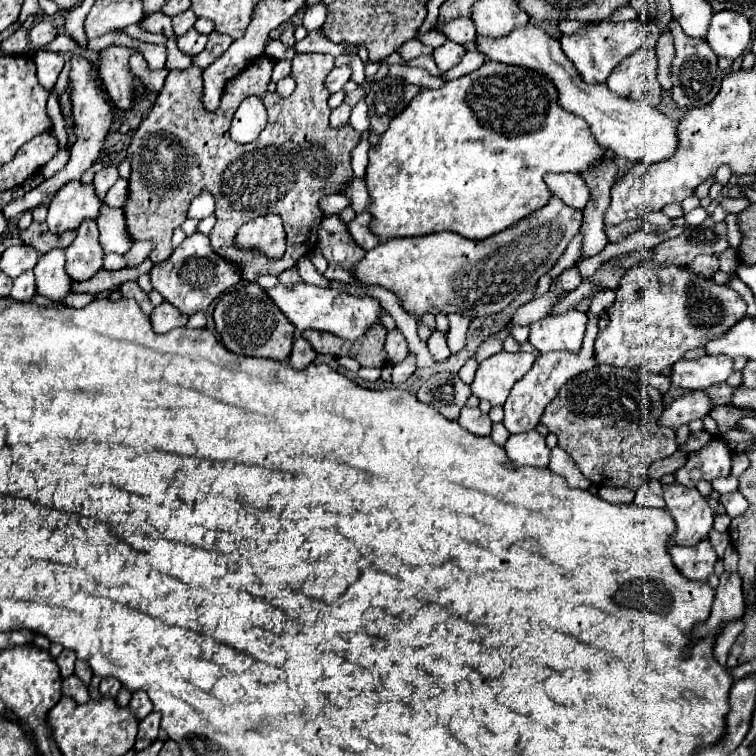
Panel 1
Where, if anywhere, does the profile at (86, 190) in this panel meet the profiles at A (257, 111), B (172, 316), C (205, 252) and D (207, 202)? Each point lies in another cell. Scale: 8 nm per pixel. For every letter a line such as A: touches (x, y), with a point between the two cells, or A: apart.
A: apart
B: apart
C: apart
D: apart

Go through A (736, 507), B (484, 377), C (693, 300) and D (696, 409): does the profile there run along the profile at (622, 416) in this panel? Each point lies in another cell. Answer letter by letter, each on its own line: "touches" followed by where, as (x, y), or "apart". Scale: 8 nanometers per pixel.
A: apart
B: apart
C: touches (616, 365)
D: touches (662, 425)

